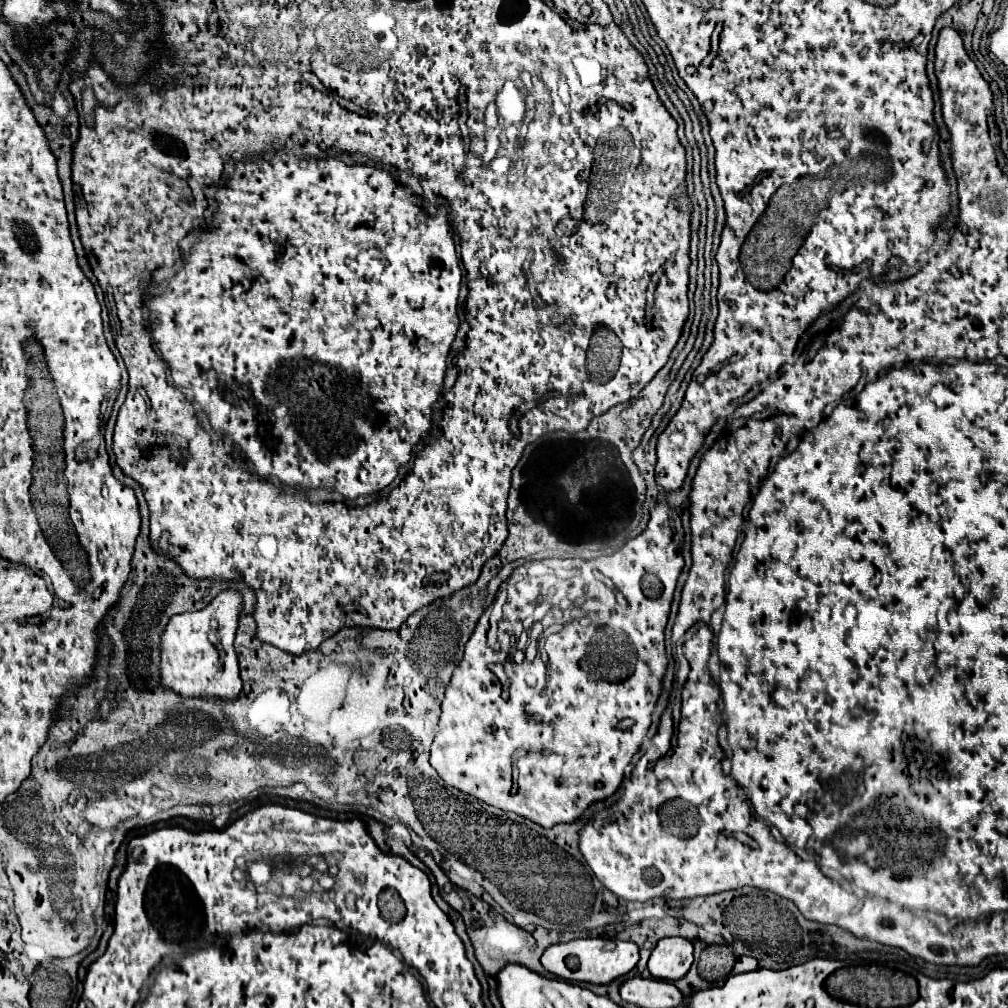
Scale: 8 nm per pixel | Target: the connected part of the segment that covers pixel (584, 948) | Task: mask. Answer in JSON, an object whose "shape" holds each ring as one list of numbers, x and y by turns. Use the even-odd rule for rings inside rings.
{"shape":[[586,938,572,940,566,944,554,944,542,954,542,966,568,982,590,982,590,984,610,984,618,976,628,974,638,964,638,946,634,942,620,942,612,950,606,948,606,940,602,938]]}

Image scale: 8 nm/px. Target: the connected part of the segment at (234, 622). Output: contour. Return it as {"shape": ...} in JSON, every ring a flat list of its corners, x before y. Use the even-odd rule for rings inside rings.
{"shape":[[226,590,222,592,222,596,216,596,212,604,208,604,200,612,186,612,172,616,166,630,160,636,160,686,174,690,182,698,206,698,216,702,236,700,242,692,238,656,232,646,234,632,238,626,238,610,240,610,240,594,234,590],[210,630,216,632,224,652,220,672,216,670,218,664,216,646,212,646,206,638,206,632]]}

